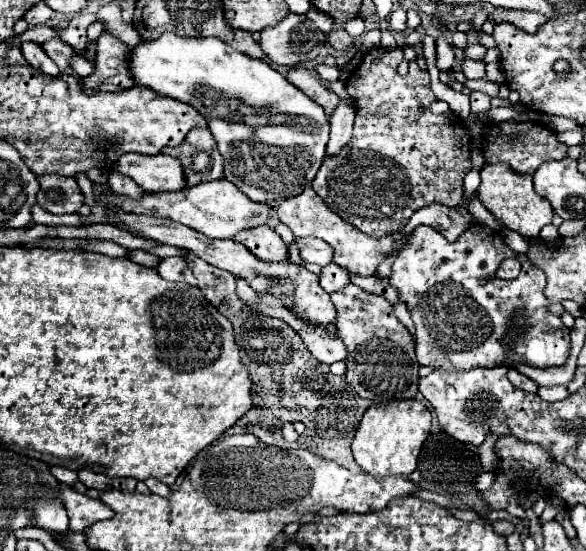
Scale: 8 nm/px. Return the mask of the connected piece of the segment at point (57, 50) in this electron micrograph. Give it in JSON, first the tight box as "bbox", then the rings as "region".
{"bbox":[42,39,76,71],"region":[[[50,39],[50,41],[42,43],[42,49],[44,49],[44,53],[58,65],[60,71],[64,71],[64,69],[68,67],[70,57],[76,55],[76,53],[72,51],[72,47],[70,47],[68,43],[60,41],[60,39]]]}

